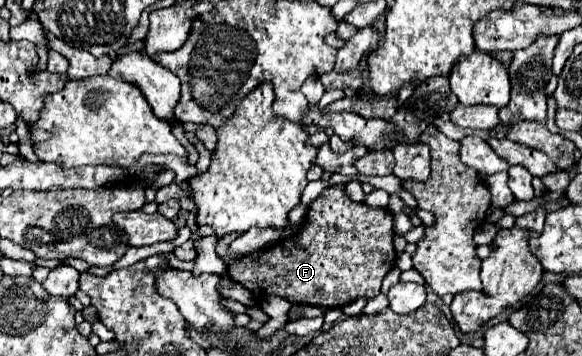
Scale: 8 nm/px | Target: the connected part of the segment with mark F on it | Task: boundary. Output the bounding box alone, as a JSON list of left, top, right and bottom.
[217,184,397,308]

